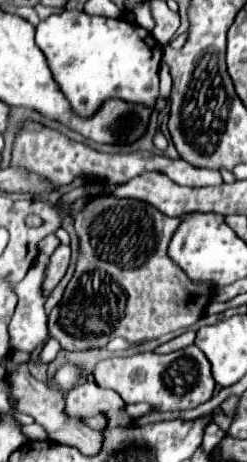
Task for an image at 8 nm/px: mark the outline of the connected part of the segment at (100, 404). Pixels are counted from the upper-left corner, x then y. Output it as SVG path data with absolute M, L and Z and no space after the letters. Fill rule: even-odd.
M85 383L67 395L67 413L79 419L107 413L109 427L131 425L133 417L123 411L123 399L111 391L101 389L97 383Z

